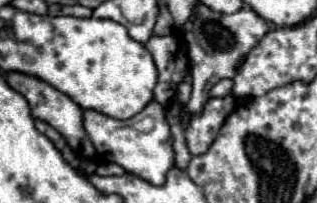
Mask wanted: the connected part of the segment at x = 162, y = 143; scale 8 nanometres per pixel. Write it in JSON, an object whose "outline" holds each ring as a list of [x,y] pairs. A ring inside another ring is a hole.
{"outline":[[[151,101],[139,115],[135,115],[133,119],[127,119],[127,121],[117,121],[117,119],[111,119],[97,111],[83,111],[83,123],[85,123],[85,131],[91,137],[97,153],[105,161],[121,165],[127,173],[135,173],[137,177],[143,177],[145,181],[151,181],[153,185],[163,185],[163,181],[167,177],[167,169],[175,167],[173,137],[169,131],[165,109],[157,101]],[[143,117],[155,117],[153,131],[141,133],[141,131],[133,129],[133,123]]]}

